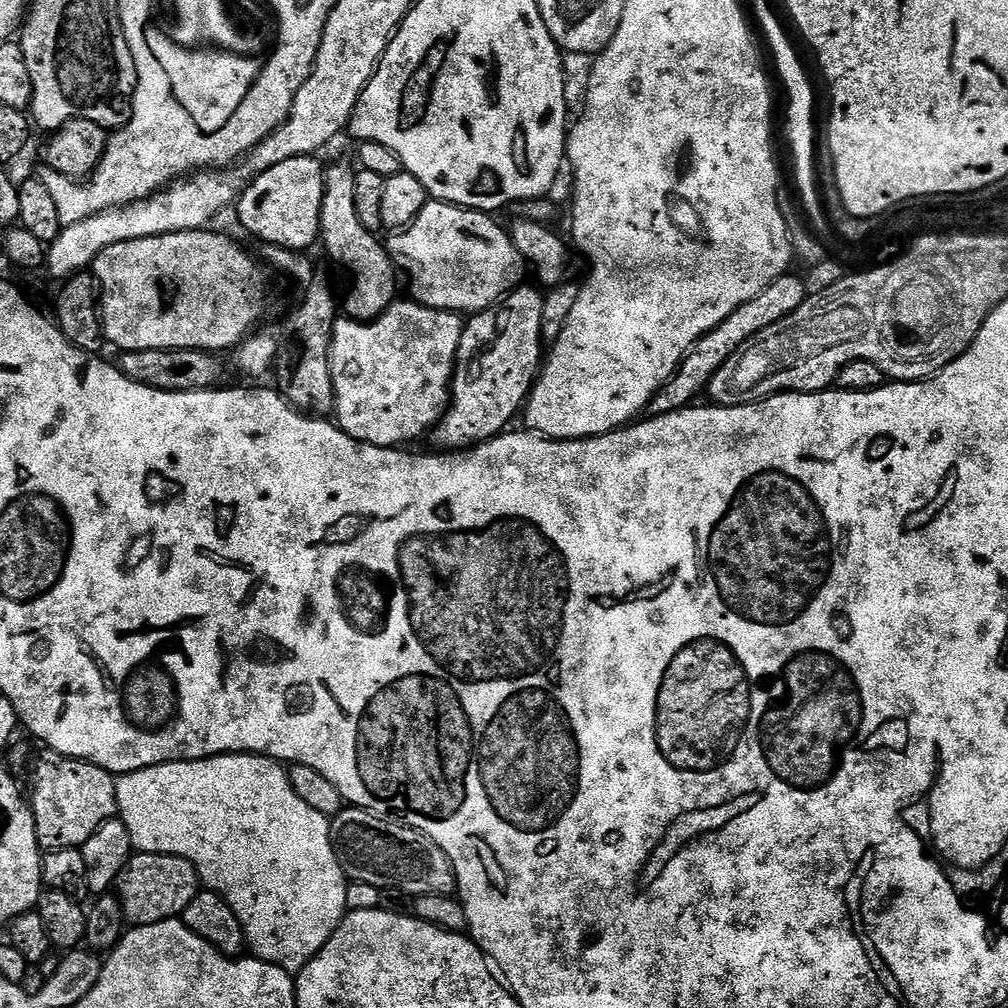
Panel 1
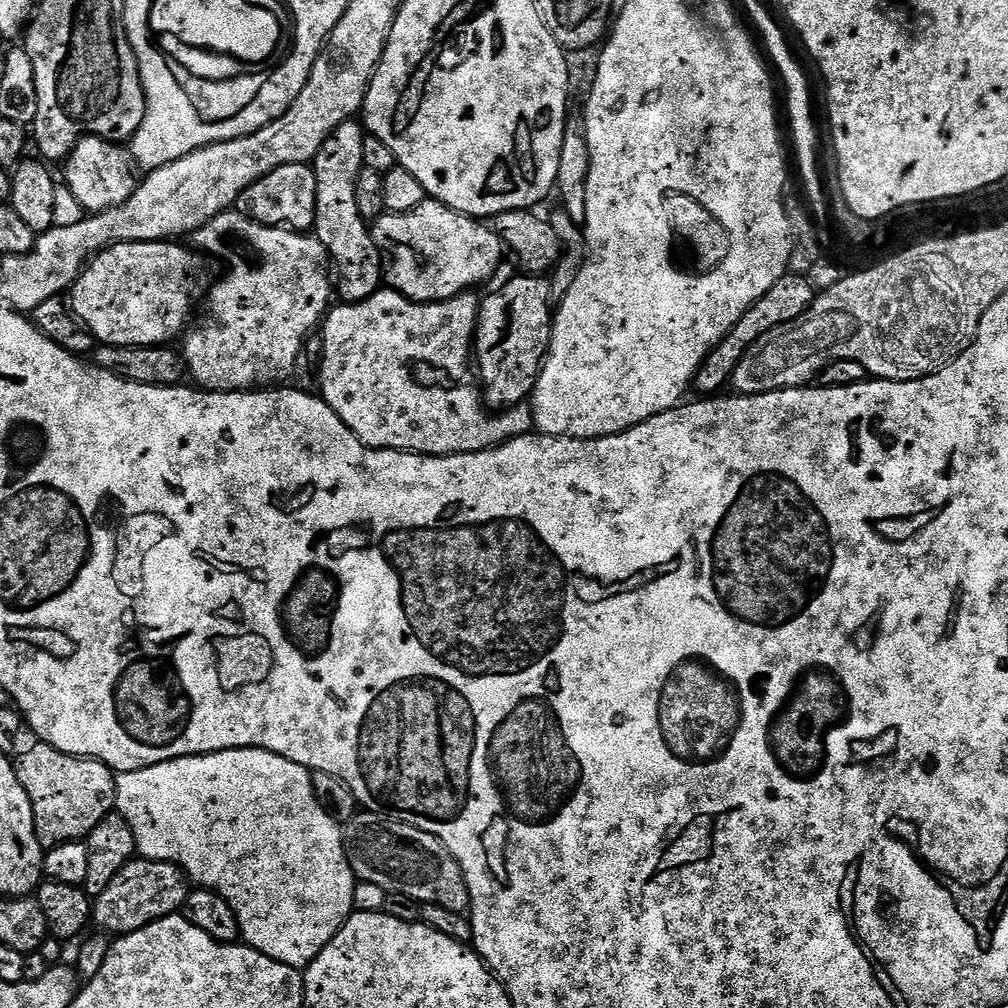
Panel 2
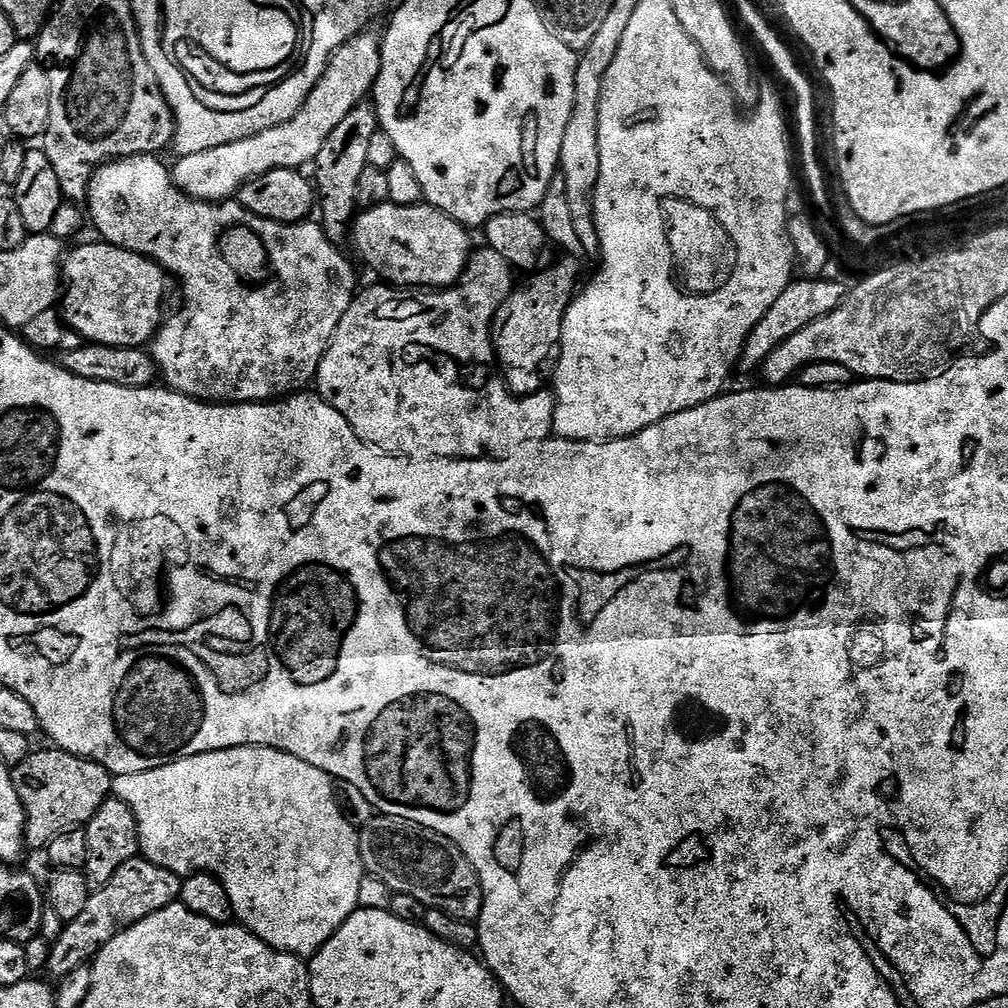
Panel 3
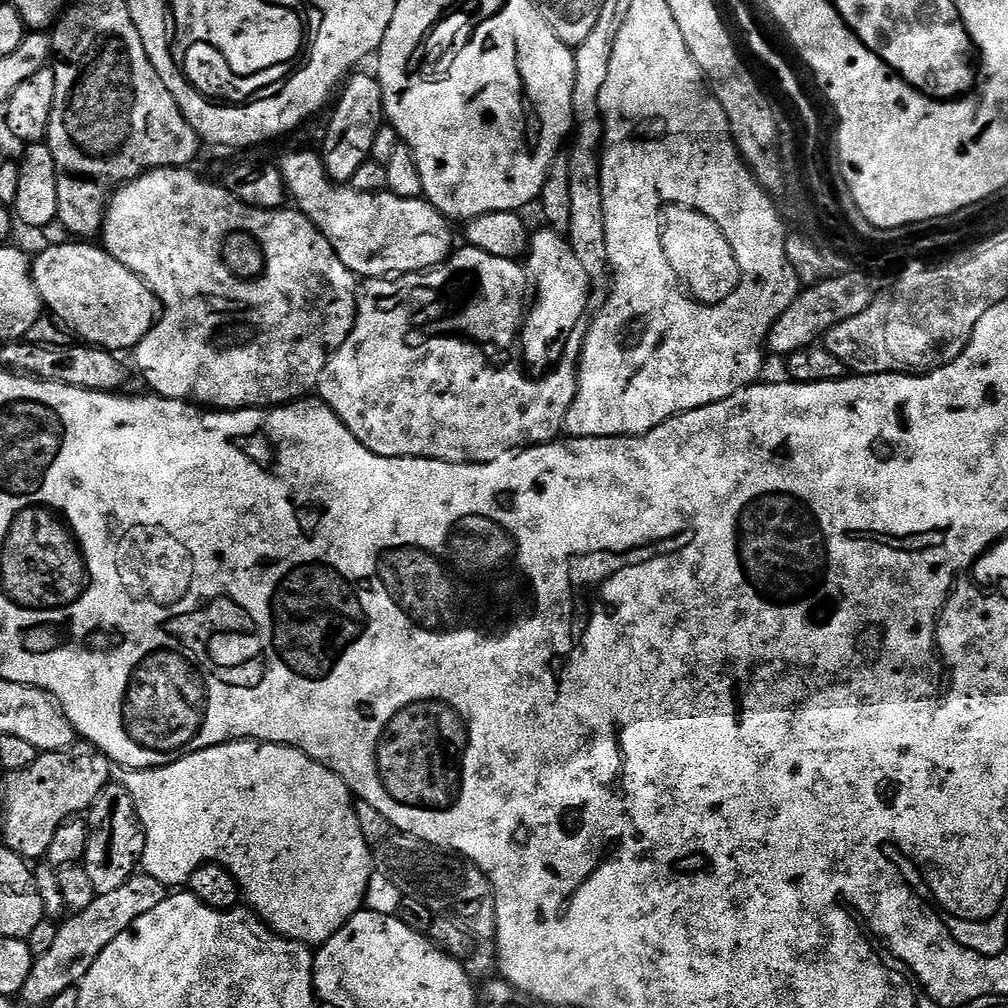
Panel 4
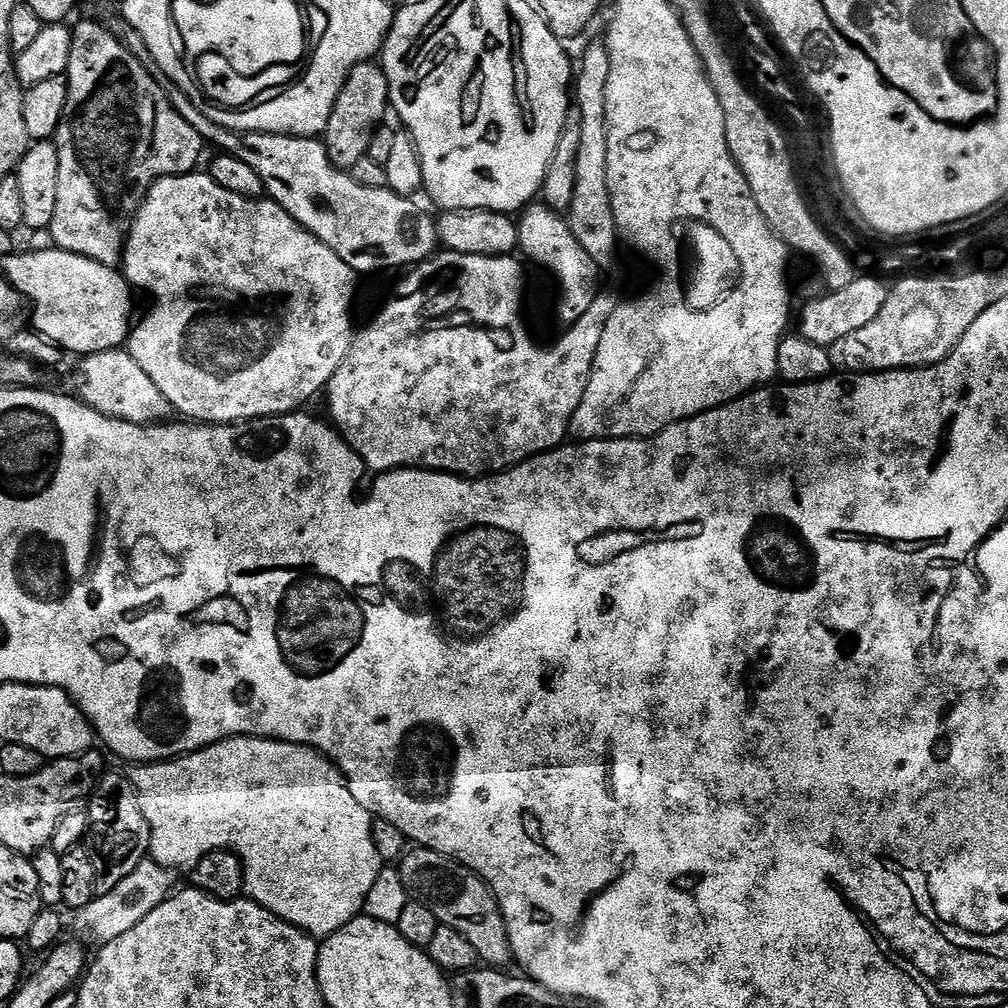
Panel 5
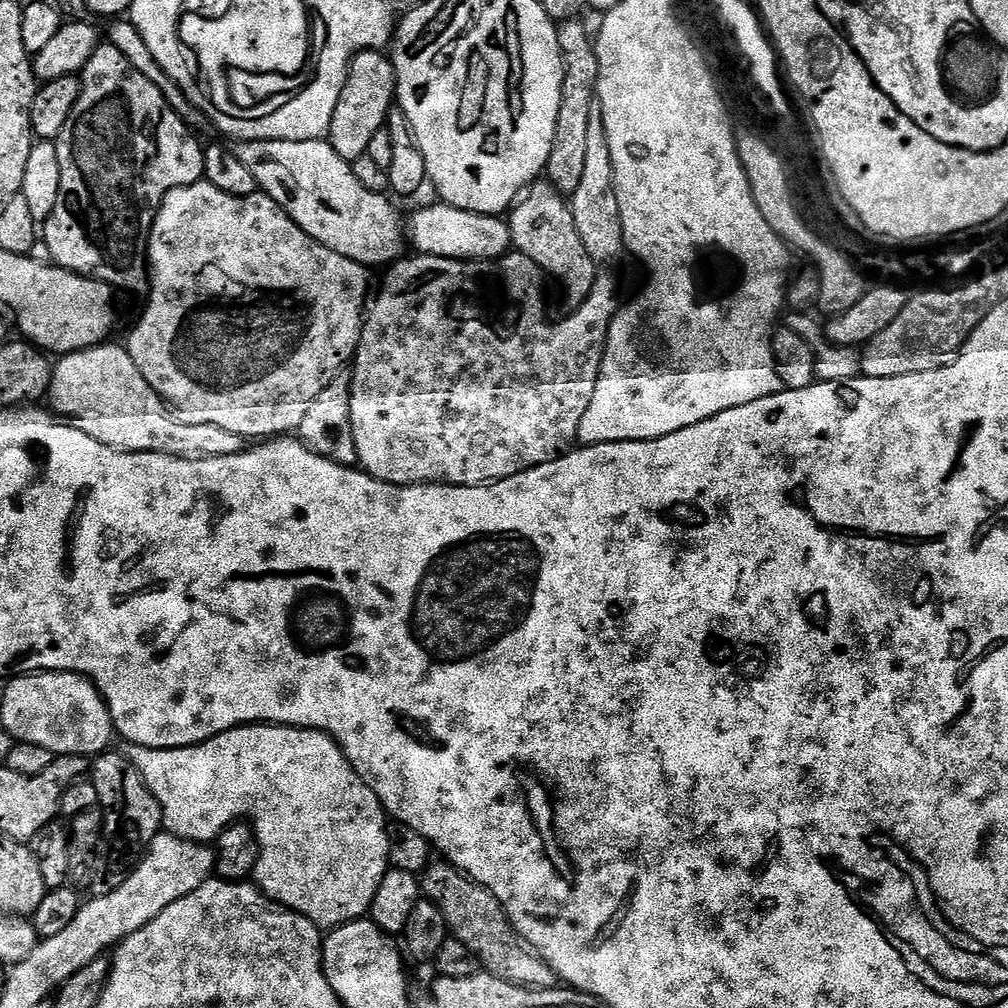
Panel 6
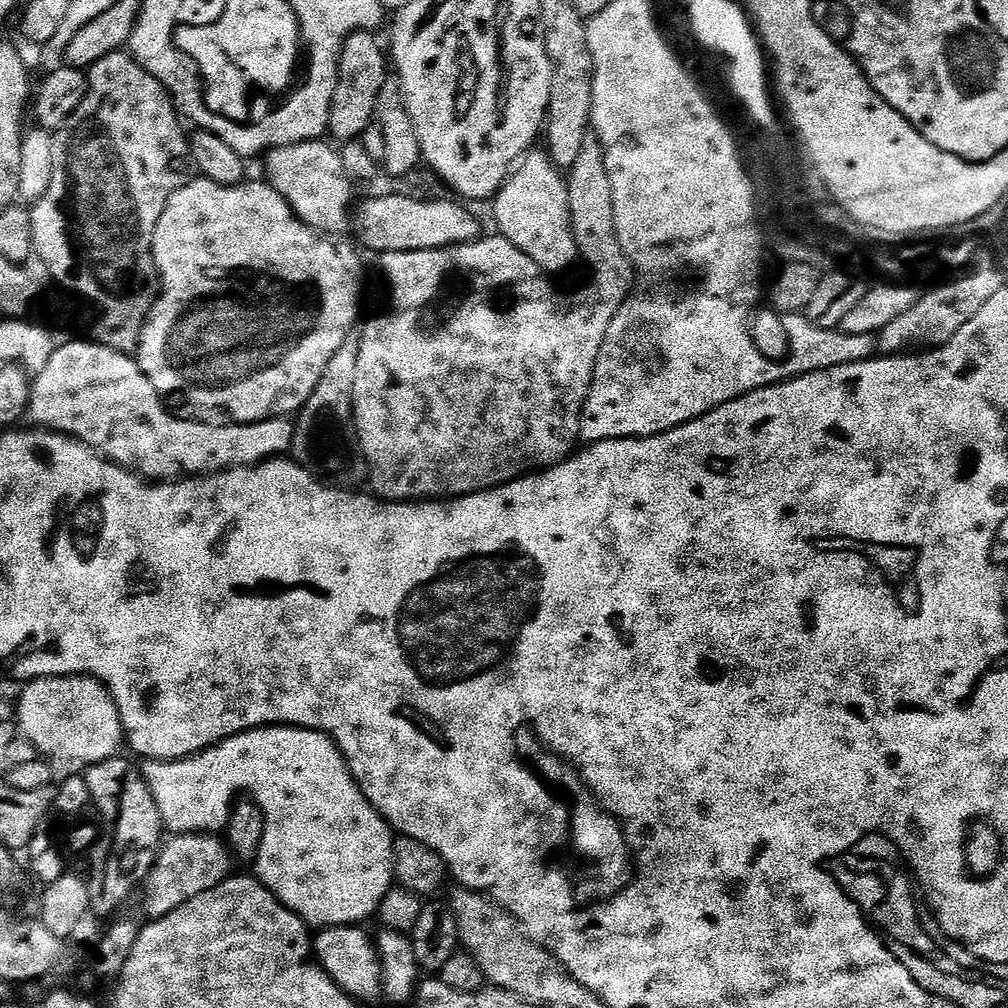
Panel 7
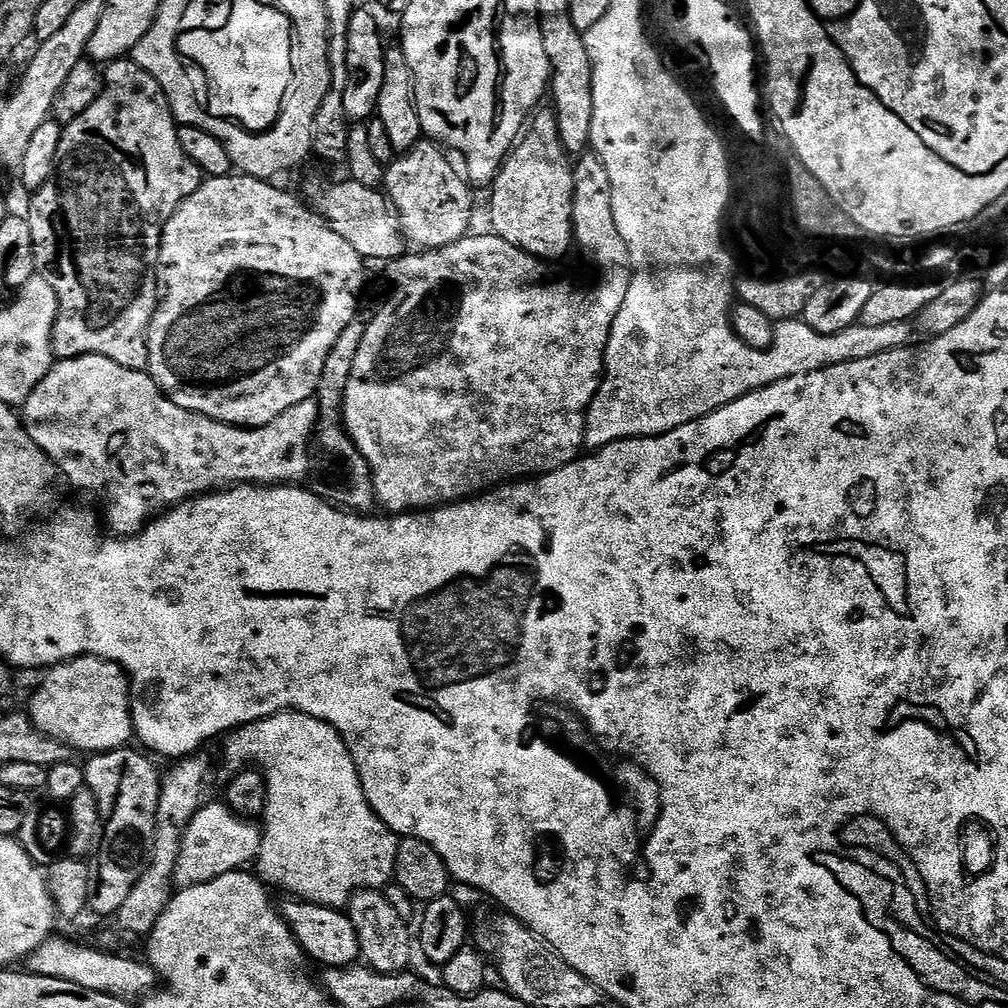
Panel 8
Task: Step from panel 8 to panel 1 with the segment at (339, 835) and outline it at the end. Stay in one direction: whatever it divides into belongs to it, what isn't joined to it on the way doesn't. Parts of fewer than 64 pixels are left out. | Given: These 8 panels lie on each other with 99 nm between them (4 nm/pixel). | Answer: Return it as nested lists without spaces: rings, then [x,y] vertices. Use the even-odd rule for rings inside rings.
[[[225,754],[211,756],[205,760],[170,760],[167,764],[150,766],[137,772],[126,772],[116,776],[116,806],[118,819],[126,826],[126,830],[130,830],[132,847],[136,852],[186,858],[186,862],[196,867],[201,885],[209,892],[217,892],[228,903],[230,910],[234,910],[244,931],[247,947],[250,952],[252,948],[251,955],[257,960],[265,960],[268,964],[273,964],[293,974],[303,972],[305,966],[324,949],[326,942],[335,934],[340,921],[349,911],[347,906],[349,881],[344,875],[344,867],[336,857],[329,817],[314,810],[314,806],[309,806],[307,802],[302,802],[302,798],[298,798],[288,777],[288,768],[281,761],[271,760],[269,756]]]

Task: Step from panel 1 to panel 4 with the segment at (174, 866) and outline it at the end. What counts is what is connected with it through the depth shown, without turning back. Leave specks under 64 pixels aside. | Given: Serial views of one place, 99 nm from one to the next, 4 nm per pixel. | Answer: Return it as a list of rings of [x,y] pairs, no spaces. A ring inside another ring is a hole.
[[[143,874],[131,876],[118,890],[105,896],[96,896],[93,904],[88,904],[77,916],[69,915],[56,929],[54,943],[46,954],[35,957],[30,978],[26,978],[26,986],[22,993],[22,1000],[28,1004],[51,1005],[58,994],[73,991],[80,981],[86,978],[86,970],[94,966],[98,954],[122,934],[135,920],[142,918],[142,914],[150,914],[154,906],[164,900],[166,889],[162,882]]]

